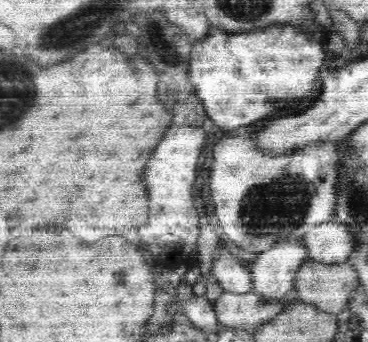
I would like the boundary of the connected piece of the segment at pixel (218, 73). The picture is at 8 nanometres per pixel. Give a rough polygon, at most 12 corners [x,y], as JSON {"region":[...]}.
{"region":[[293,28],[196,42],[191,81],[235,131],[315,93],[325,43]]}

